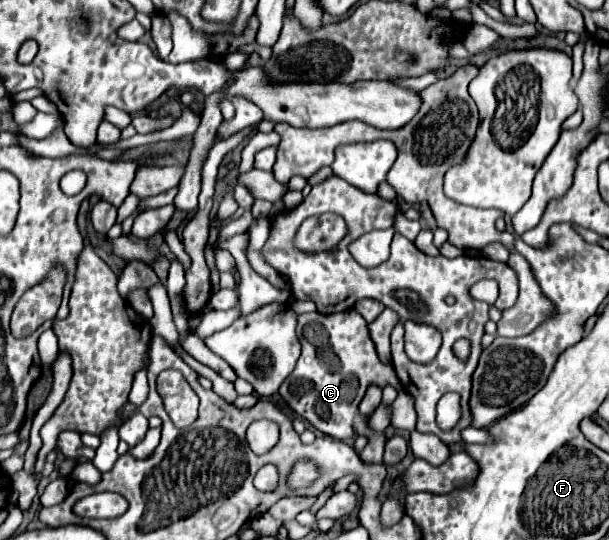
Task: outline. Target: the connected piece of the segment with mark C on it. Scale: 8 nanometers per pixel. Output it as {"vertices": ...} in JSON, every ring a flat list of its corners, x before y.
{"vertices":[[356,310,328,316,318,312,300,314,296,332,302,344,302,356,294,372,280,386,280,396,322,434,336,440,350,440,354,436,352,424,358,414,358,404,366,388,376,384,378,388,394,386,400,390,402,384,396,380,394,368,376,356,376,348,368,336,368,322]]}

